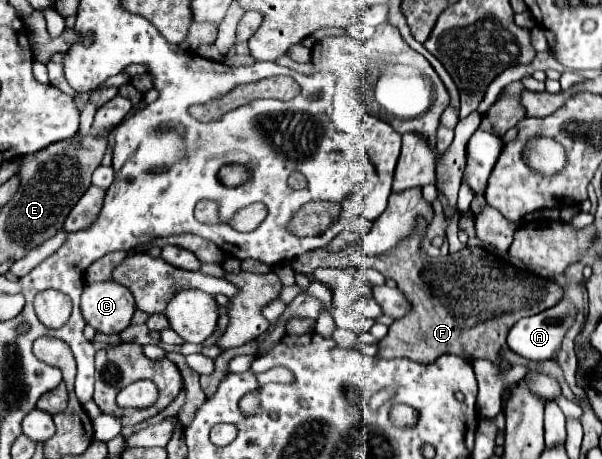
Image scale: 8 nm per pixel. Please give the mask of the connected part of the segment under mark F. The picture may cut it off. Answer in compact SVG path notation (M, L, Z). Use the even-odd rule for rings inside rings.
M418 218L414 232L402 238L396 248L380 256L368 257L362 252L360 242L354 242L344 246L340 252L332 252L328 248L306 252L294 258L292 266L298 272L314 272L320 266L356 266L360 270L368 267L398 284L412 302L412 310L404 318L396 320L388 334L378 342L380 358L408 358L420 364L430 364L442 354L460 354L464 360L486 358L506 372L510 362L502 352L508 350L506 336L510 328L520 318L540 314L560 302L564 294L562 286L554 280L544 280L530 270L516 268L482 246L478 246L478 254L466 246L456 254L428 258L420 252L424 226L424 218Z

